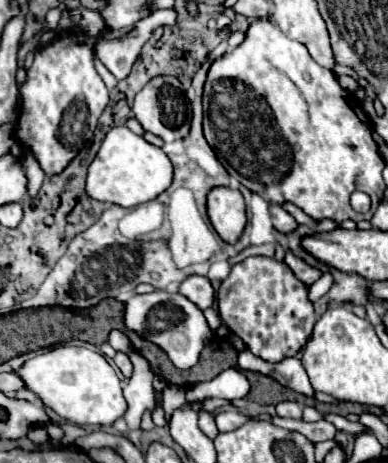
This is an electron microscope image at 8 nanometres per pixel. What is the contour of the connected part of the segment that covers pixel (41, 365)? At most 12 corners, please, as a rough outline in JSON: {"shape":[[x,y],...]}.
{"shape":[[57,345],[19,371],[75,425],[111,425],[127,411],[109,361]]}

